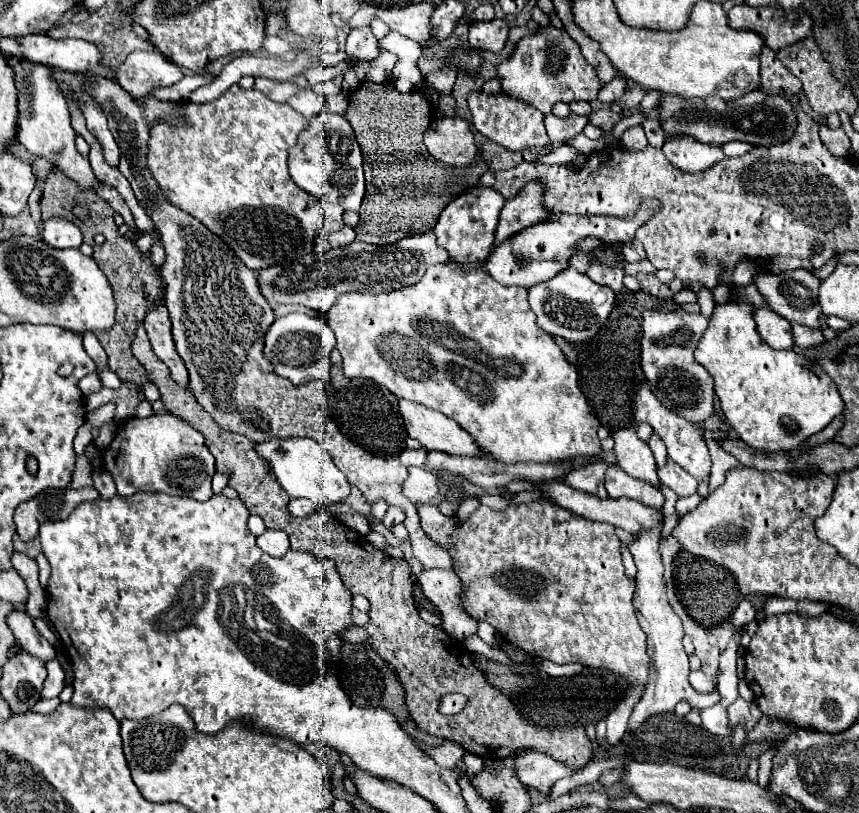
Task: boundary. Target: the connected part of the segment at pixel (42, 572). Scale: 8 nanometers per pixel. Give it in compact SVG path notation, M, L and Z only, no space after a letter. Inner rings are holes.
M42 553L37 556L36 562L39 567L39 581L41 583L41 586L46 589L51 575L51 566Z

